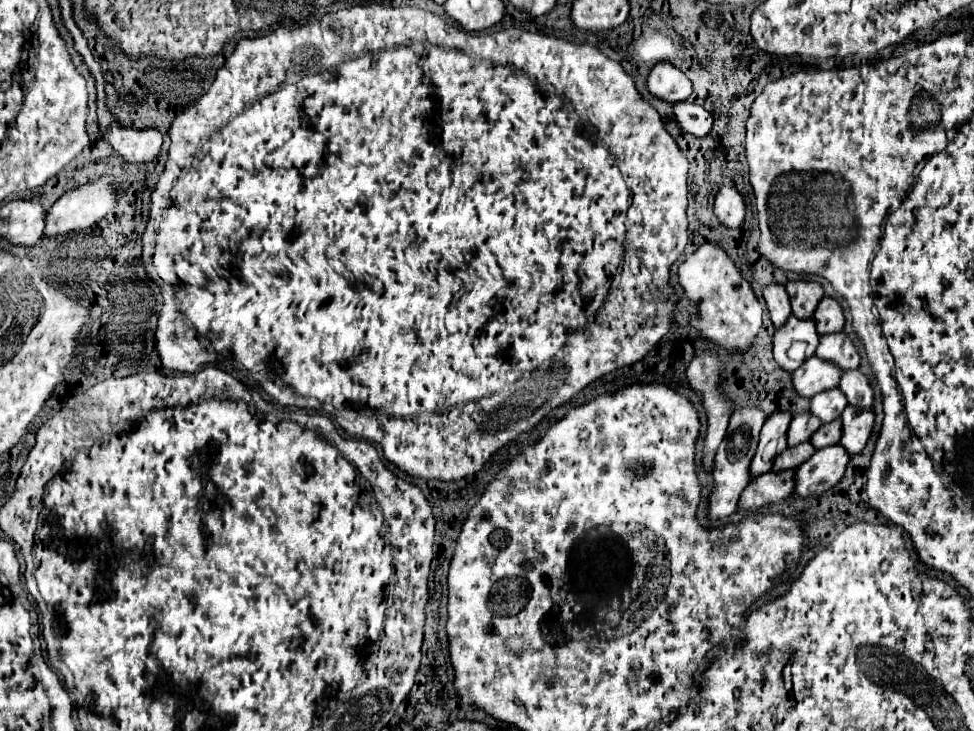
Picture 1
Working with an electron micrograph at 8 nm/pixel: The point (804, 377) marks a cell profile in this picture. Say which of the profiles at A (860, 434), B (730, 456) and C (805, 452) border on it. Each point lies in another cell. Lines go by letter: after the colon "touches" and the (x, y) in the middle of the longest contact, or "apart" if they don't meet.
A: apart
B: apart
C: apart

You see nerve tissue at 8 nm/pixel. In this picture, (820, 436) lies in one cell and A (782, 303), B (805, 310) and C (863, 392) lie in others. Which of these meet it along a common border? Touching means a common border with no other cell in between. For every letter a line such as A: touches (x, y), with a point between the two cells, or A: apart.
A: apart
B: apart
C: apart

